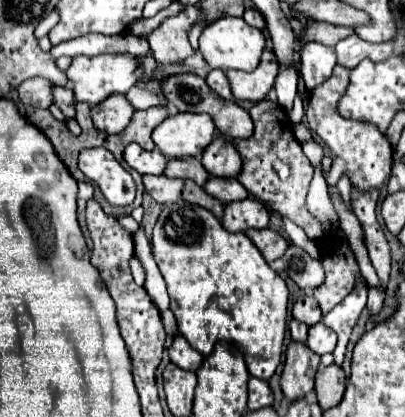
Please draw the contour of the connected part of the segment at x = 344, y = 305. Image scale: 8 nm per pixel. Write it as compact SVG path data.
M364 277L356 279L356 287L352 289L350 295L346 295L328 315L322 317L322 323L338 333L338 345L334 349L334 363L342 365L344 363L344 351L346 343L350 339L352 327L362 313L366 305L366 295L368 295L368 283Z

